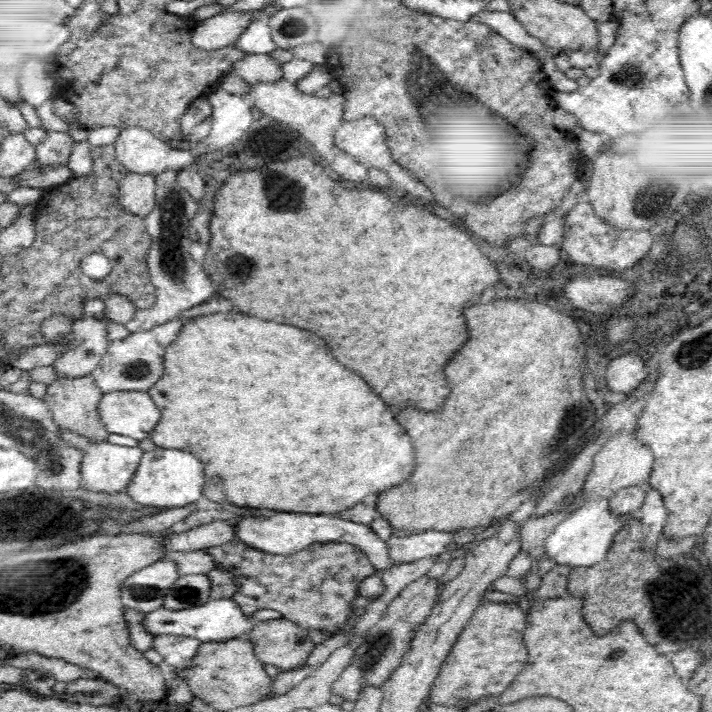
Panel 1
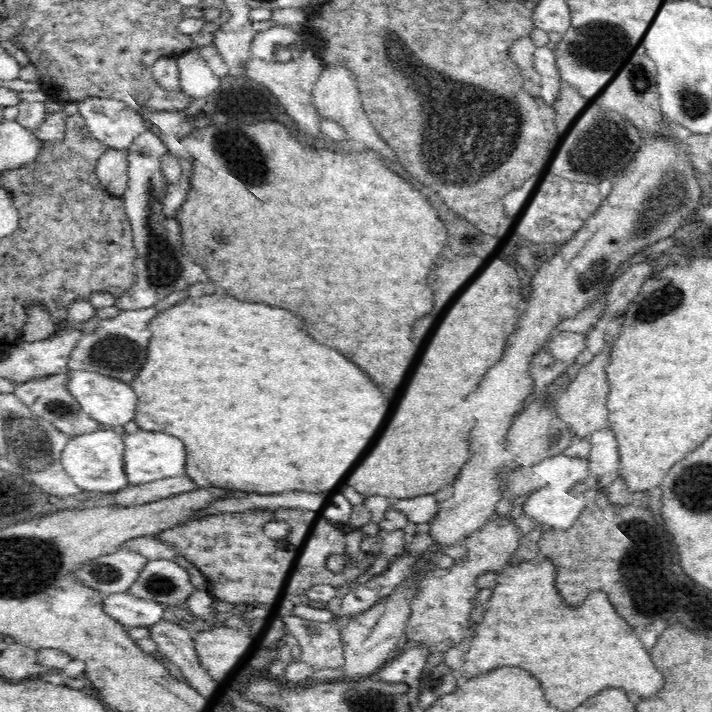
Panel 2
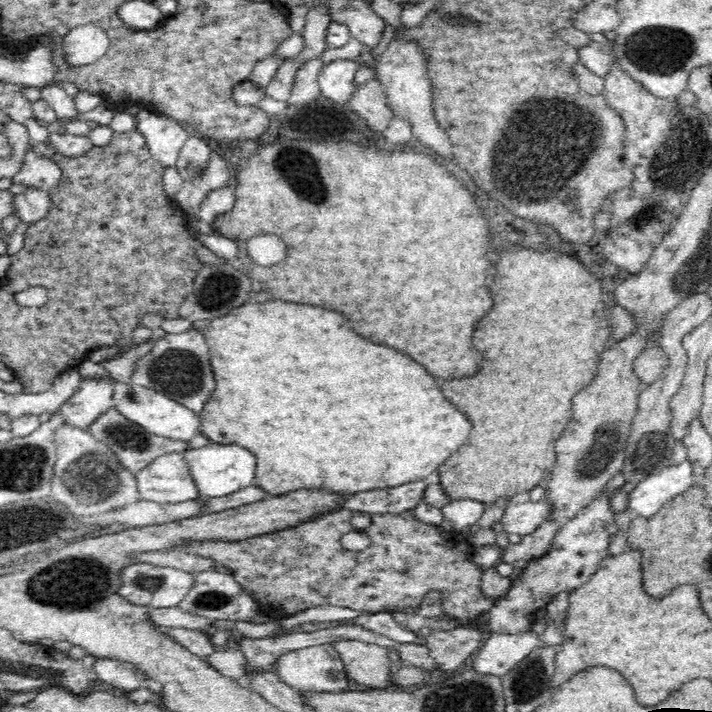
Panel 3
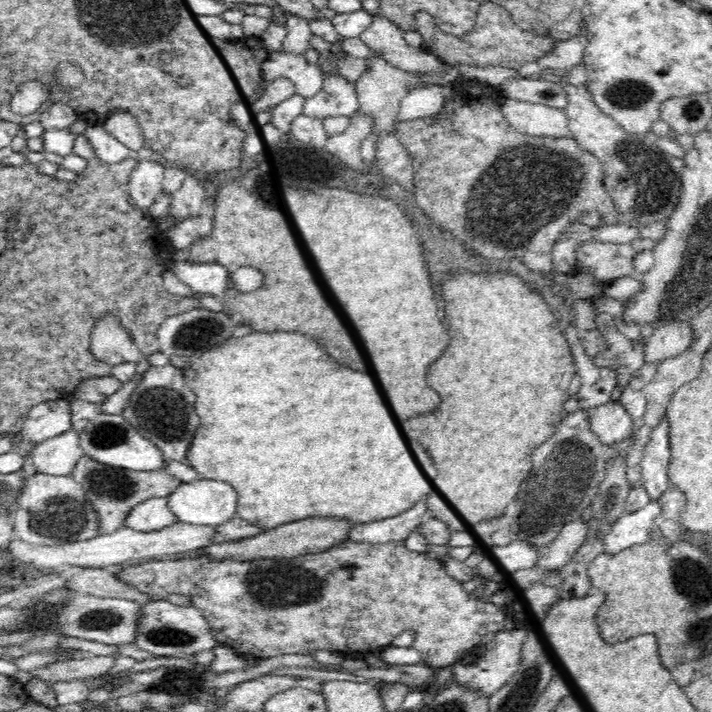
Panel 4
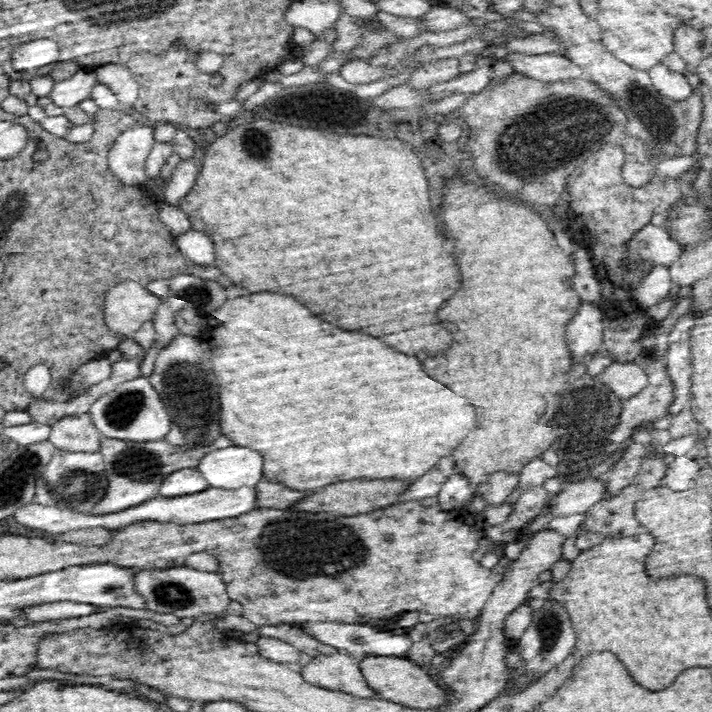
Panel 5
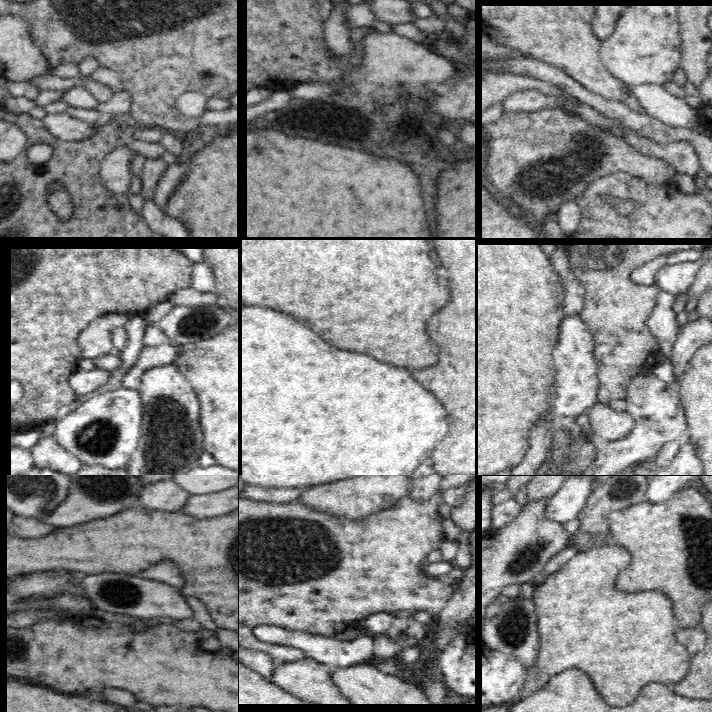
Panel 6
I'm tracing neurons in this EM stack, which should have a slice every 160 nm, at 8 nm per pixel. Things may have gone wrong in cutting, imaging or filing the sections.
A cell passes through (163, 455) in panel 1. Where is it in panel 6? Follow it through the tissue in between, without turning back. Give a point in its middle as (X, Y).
(202, 475)

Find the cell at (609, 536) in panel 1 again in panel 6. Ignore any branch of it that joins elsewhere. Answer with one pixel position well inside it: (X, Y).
(687, 469)

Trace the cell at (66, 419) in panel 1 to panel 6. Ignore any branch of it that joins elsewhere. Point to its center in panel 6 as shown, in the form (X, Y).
(100, 486)

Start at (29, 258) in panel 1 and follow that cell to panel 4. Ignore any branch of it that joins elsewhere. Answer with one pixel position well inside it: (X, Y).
(78, 251)

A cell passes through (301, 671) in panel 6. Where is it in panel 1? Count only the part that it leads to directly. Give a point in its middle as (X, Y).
(226, 675)

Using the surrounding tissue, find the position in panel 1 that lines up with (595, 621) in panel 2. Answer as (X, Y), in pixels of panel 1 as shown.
(630, 644)

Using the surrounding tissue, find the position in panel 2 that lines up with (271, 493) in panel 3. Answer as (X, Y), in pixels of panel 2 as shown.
(207, 482)

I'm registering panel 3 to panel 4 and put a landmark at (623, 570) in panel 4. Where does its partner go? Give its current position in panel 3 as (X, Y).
(668, 518)

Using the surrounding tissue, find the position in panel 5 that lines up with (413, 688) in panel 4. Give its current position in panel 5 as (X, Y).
(434, 652)

